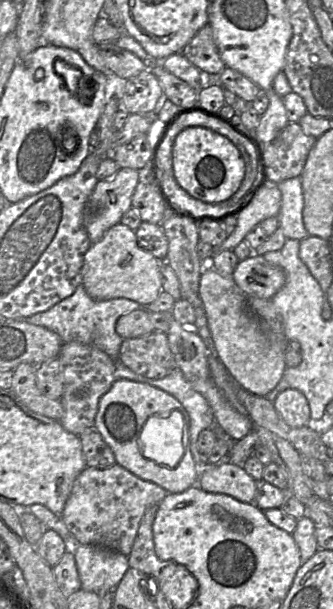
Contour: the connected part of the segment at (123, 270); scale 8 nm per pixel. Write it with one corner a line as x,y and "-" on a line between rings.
115,224
97,242
91,243
85,253
81,285
94,300
104,301
127,298
148,306
162,290
161,261
138,243
135,231
128,226

